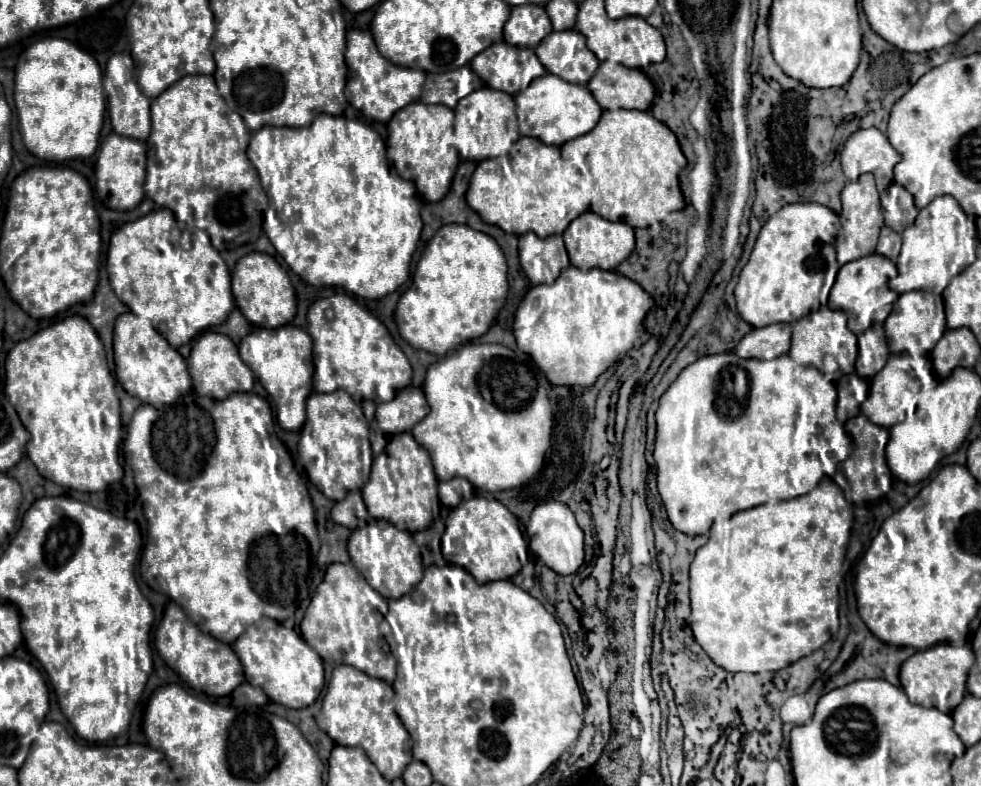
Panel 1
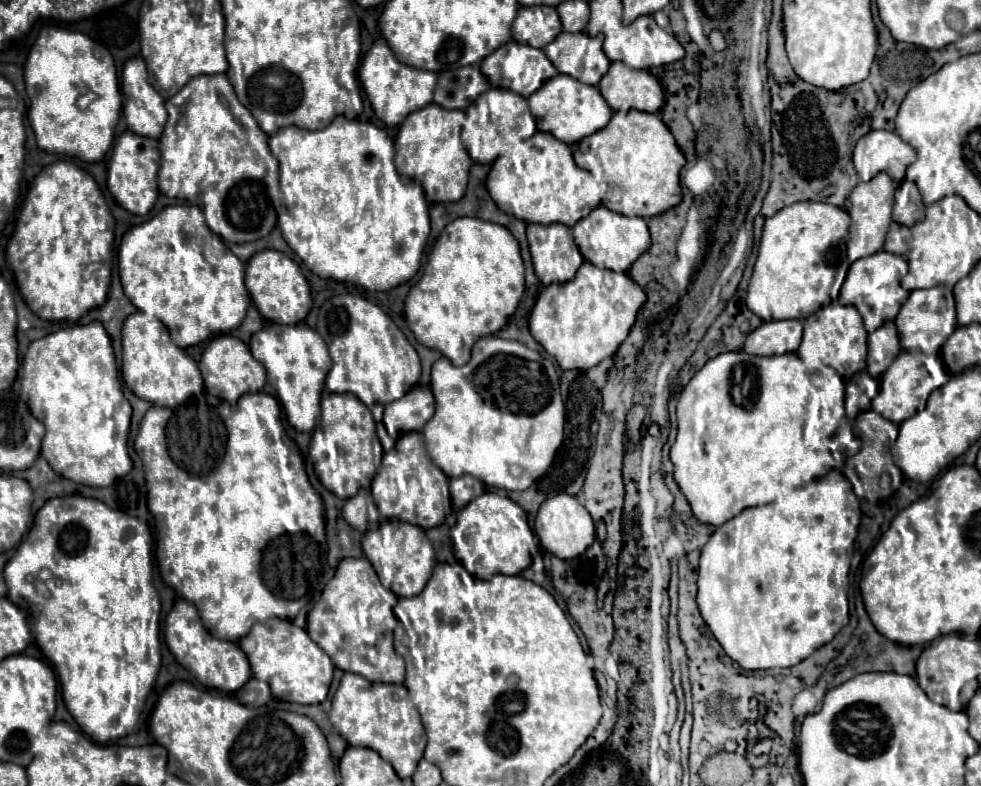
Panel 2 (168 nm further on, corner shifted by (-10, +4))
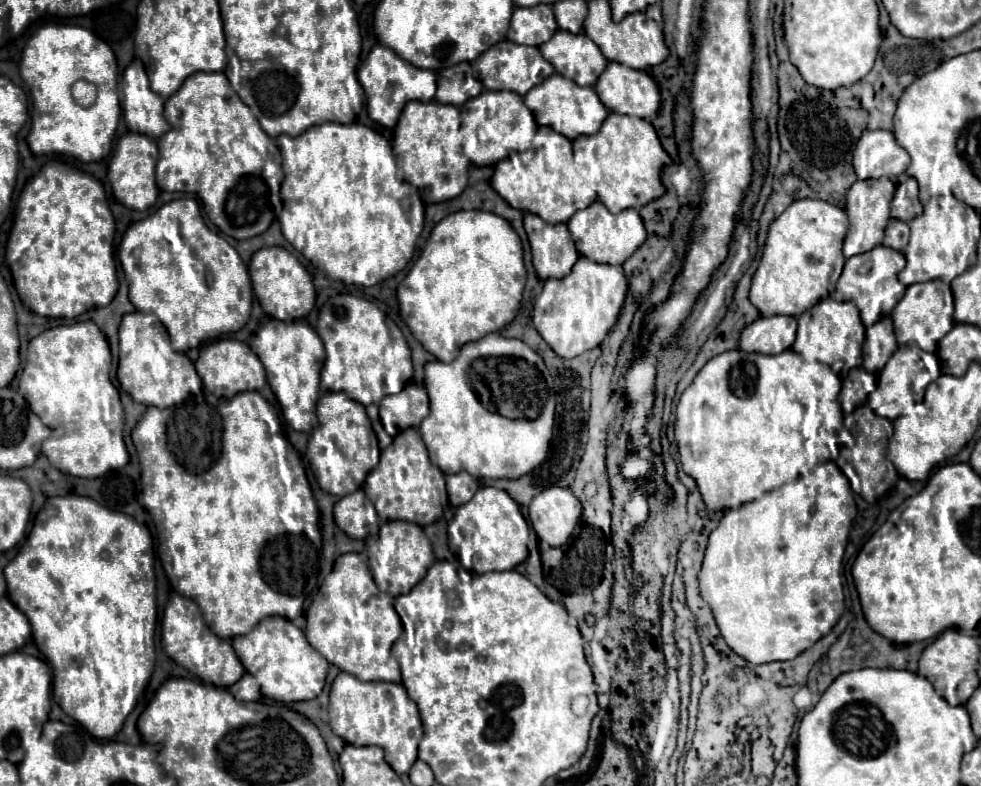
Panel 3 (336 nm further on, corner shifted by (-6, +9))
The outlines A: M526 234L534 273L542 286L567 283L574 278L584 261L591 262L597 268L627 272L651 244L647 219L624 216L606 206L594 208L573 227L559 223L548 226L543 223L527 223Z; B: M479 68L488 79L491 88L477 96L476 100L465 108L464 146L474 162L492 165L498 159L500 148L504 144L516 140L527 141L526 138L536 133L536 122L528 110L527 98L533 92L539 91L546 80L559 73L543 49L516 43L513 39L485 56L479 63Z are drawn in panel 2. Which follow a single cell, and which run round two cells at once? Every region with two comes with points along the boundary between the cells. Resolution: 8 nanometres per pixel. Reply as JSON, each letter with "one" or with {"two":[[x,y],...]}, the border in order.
{"A":{"two":[[571,227],[573,240],[584,260]]},"B":{"two":[[491,87],[511,89],[526,98]]}}

